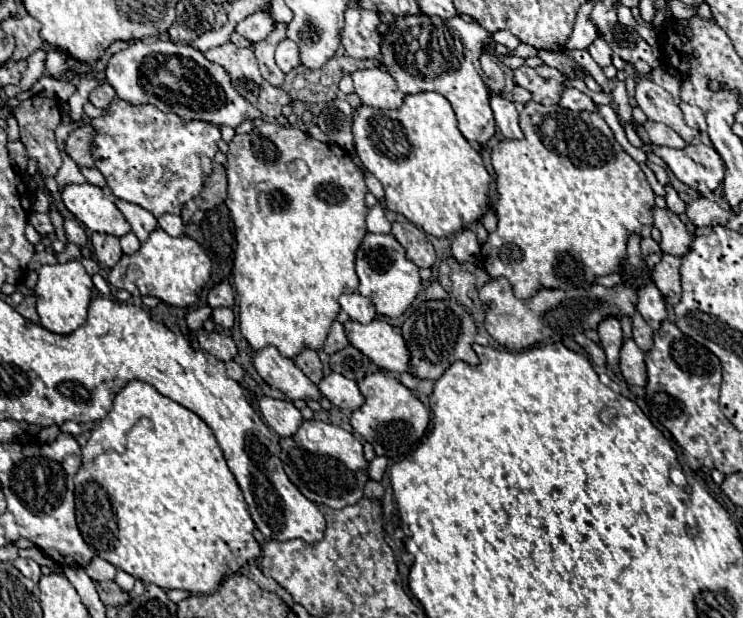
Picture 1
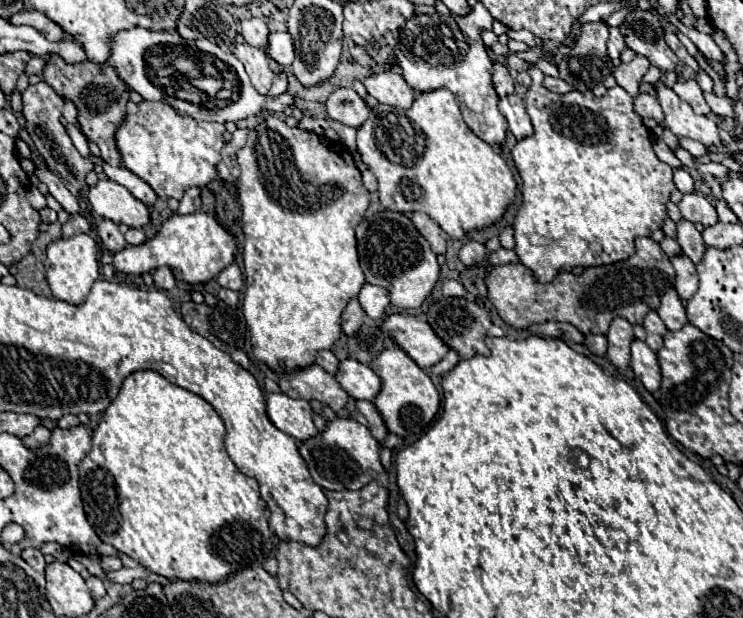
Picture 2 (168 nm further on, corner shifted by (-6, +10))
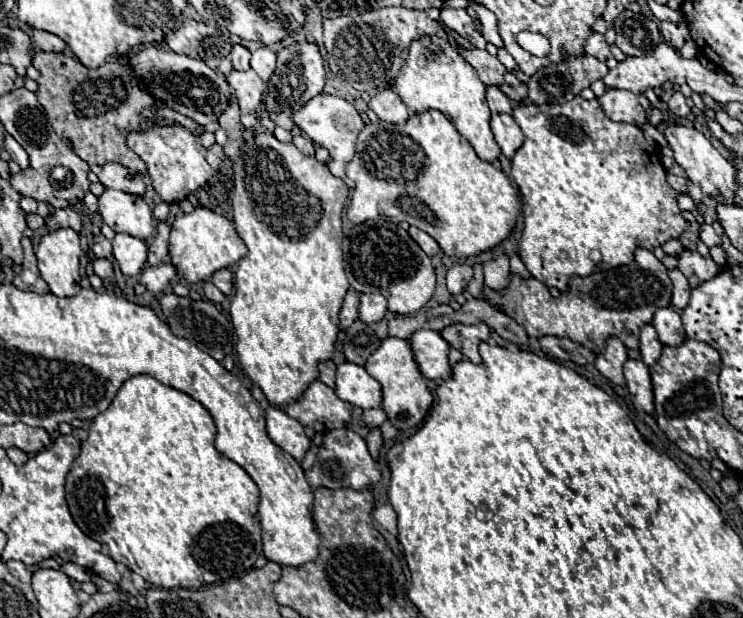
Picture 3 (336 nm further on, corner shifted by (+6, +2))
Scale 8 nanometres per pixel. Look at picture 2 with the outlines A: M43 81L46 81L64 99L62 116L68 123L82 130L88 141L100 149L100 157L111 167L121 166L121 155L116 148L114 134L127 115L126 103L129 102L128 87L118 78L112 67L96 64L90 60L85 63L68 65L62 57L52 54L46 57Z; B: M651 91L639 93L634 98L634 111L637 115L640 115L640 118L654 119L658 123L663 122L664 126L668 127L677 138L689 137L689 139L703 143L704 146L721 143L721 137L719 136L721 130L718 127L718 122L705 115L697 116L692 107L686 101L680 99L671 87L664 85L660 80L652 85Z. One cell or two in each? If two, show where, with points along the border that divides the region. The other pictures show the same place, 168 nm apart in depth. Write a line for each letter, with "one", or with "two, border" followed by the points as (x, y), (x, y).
A: two, border (64, 99), (69, 99), (75, 105), (77, 109), (77, 122), (81, 128)
B: two, border (651, 92), (654, 94), (663, 112), (663, 122)

